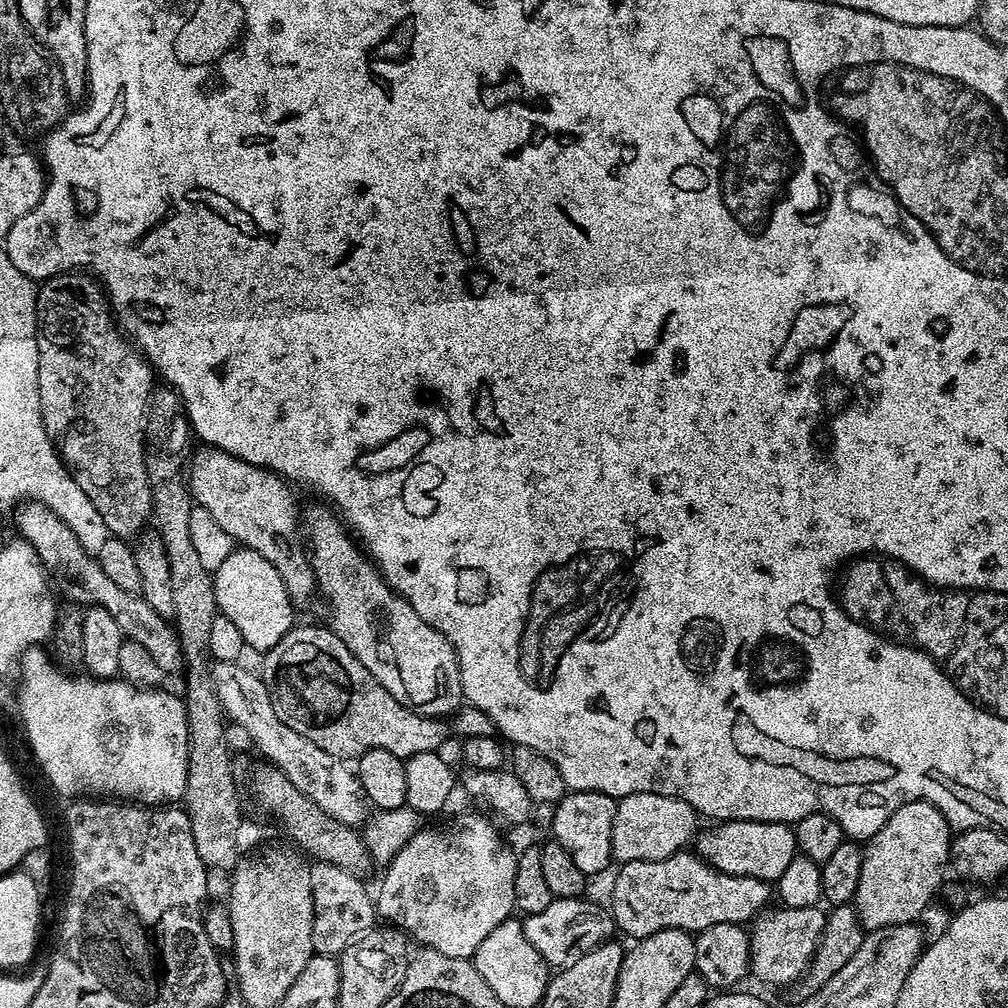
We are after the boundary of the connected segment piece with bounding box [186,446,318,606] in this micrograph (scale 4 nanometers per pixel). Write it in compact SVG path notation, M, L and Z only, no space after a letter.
M200 446L192 456L192 464L190 456L186 483L195 507L205 508L233 542L262 554L278 570L293 605L311 602L312 595L317 595L318 585L305 545L304 548L300 545L302 520L296 517L293 489L277 473L242 462L217 448Z

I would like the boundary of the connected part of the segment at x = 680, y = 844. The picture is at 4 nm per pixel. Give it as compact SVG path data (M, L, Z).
M632 792L616 800L614 830L610 834L612 859L620 864L635 860L661 860L683 852L697 835L698 813L686 802L653 792Z

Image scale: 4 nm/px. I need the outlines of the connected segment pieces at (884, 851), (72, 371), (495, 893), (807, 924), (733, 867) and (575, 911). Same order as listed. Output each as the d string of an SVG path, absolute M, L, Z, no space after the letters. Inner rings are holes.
M915 800L894 810L882 830L878 830L878 834L871 836L863 845L862 870L858 874L858 890L854 901L860 925L871 930L919 921L922 910L926 910L926 906L933 903L935 896L932 895L935 892L937 895L945 883L944 868L946 872L953 839L953 829L949 828L945 816L930 802Z
M83 271L63 272L37 287L36 323L42 341L38 390L44 426L49 436L58 438L58 451L65 465L86 498L94 502L94 510L102 514L102 522L106 522L109 533L116 538L139 537L152 515L152 491L144 461L148 398L154 387L152 366L114 323L114 313L103 287ZM64 376L76 380L80 392L64 392Z
M460 816L449 828L427 828L417 832L414 838L410 838L410 842L406 842L406 846L402 846L402 850L398 850L396 857L383 869L384 881L380 884L380 893L377 891L374 896L376 911L381 921L399 928L402 932L407 932L419 944L438 950L438 954L467 960L478 950L478 946L482 946L486 934L490 934L490 930L494 930L494 926L498 926L513 915L516 908L514 874L516 873L517 853L512 852L511 846L500 837L499 830L484 816Z
M776 906L765 910L751 921L749 935L749 962L751 975L768 984L791 985L808 971L812 955L820 945L824 933L826 912L823 907L785 908Z
M729 820L708 827L712 828L705 832L703 829L695 837L694 851L701 860L705 860L719 872L775 882L798 854L795 831L786 824L761 820Z
M554 898L546 910L523 921L524 933L526 938L530 938L530 946L534 946L534 950L538 950L538 954L542 954L544 961L553 969L568 968L599 944L609 943L613 939L612 932L617 931L617 926L612 921L611 911L607 907L599 908L594 901L588 899Z

